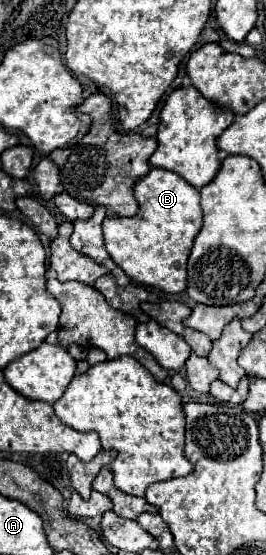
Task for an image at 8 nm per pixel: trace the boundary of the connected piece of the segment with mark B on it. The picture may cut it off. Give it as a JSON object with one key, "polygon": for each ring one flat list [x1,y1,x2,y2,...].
{"polygon":[[151,169,133,187,139,211,135,217,105,217,103,237,109,257,137,285,181,293,187,285,187,259,193,239,201,229,199,189,167,169]]}

